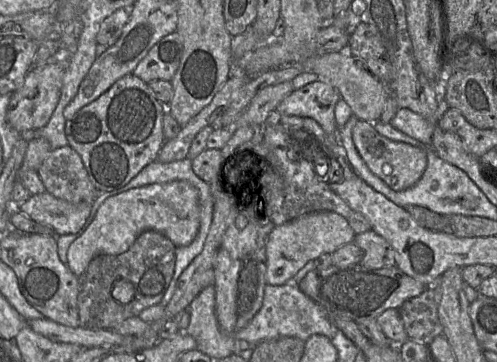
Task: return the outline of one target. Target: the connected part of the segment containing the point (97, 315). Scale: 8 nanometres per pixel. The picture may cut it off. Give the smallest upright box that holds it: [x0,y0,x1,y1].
[78,230,176,330]

